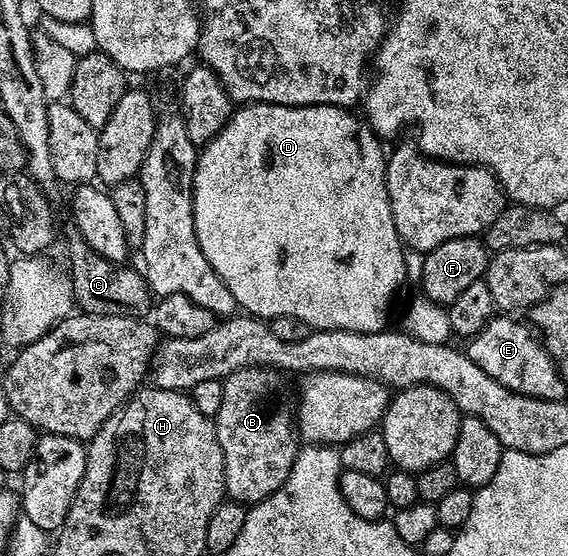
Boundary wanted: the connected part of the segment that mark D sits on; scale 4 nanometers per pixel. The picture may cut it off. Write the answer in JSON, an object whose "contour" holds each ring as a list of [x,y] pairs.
{"contour":[[[246,103],[241,107],[235,108],[234,114],[230,116],[225,127],[207,145],[201,146],[198,162],[194,168],[194,226],[196,227],[196,239],[200,243],[200,251],[204,251],[208,263],[212,263],[216,275],[220,275],[220,279],[228,287],[228,291],[232,291],[232,295],[238,300],[239,306],[247,314],[259,319],[292,315],[292,319],[304,319],[304,323],[308,323],[311,330],[343,329],[344,331],[356,331],[357,333],[381,333],[387,328],[386,320],[390,317],[390,300],[394,297],[394,288],[401,283],[402,276],[407,275],[408,268],[405,261],[404,246],[398,237],[396,223],[392,219],[392,207],[388,199],[388,187],[386,186],[387,154],[384,149],[382,153],[383,142],[361,116],[358,116],[359,118],[353,117],[350,113],[353,112],[349,108],[340,105],[260,105]]]}

